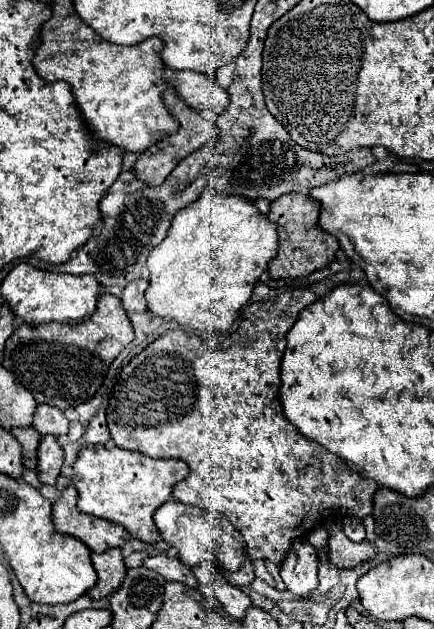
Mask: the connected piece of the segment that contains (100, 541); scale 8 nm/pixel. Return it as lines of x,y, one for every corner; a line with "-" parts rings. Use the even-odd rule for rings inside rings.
66,486
62,490
62,496
52,504
54,528
62,534
78,538
94,552
120,548
124,544
126,530
110,520
80,512
76,506
76,500
78,500
76,488

